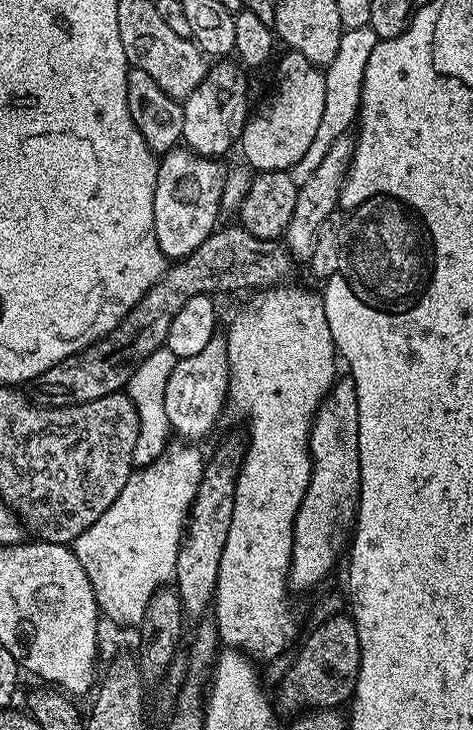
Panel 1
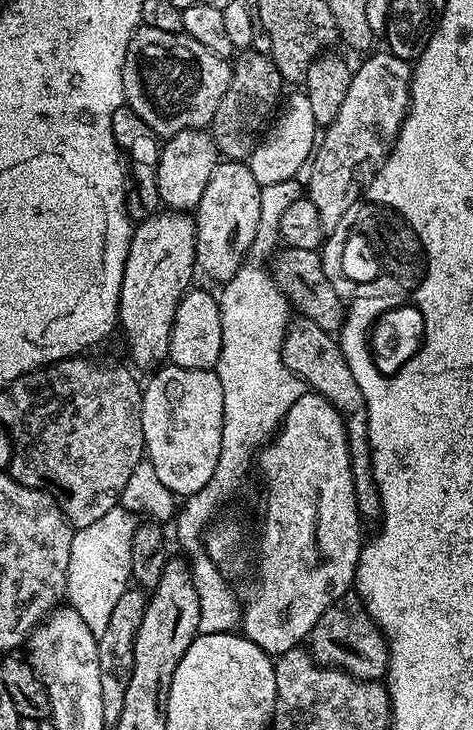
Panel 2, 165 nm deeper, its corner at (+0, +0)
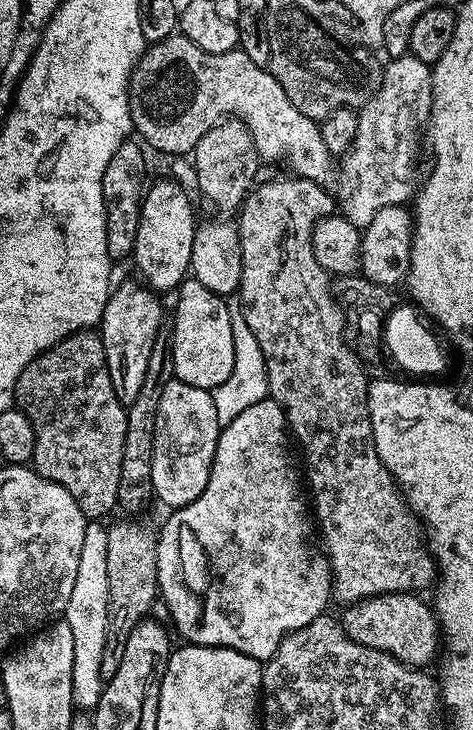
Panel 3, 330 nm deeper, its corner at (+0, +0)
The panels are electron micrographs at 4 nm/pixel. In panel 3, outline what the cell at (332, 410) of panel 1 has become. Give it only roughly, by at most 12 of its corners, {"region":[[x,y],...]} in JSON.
{"region":[[288,420],[223,425],[156,537],[188,644],[269,660],[325,615]]}

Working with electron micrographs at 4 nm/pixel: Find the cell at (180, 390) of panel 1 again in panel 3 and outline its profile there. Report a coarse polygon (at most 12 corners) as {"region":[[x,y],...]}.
{"region":[[209,389],[158,402],[152,491],[168,510],[206,490],[221,427]]}

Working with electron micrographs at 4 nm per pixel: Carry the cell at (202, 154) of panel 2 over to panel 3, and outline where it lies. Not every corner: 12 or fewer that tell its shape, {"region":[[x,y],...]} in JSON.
{"region":[[176,180],[144,194],[131,259],[157,293],[189,275],[198,219]]}

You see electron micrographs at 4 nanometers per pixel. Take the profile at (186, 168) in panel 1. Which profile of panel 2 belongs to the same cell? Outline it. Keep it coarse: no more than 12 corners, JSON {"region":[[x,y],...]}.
{"region":[[196,222],[133,227],[118,328],[137,369],[168,360],[196,271]]}

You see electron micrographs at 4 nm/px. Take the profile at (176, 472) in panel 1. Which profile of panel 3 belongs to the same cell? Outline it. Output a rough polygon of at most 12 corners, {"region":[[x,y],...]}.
{"region":[[89,523],[62,616],[74,636],[73,702],[106,681],[108,528]]}

